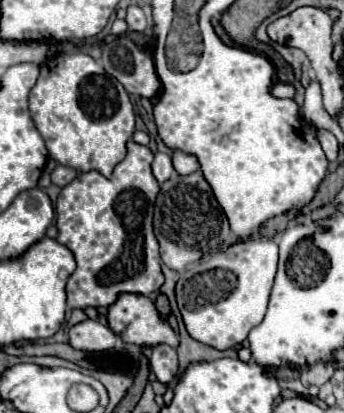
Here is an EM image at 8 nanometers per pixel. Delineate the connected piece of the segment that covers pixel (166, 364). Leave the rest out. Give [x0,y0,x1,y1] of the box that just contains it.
[151,345,179,385]

